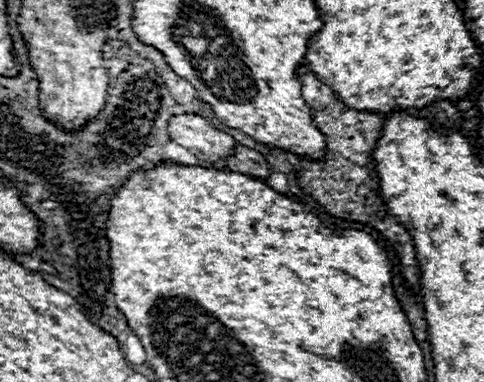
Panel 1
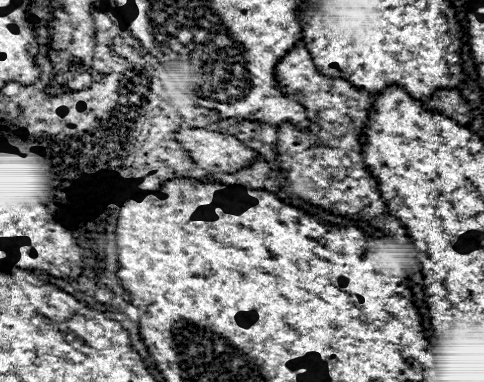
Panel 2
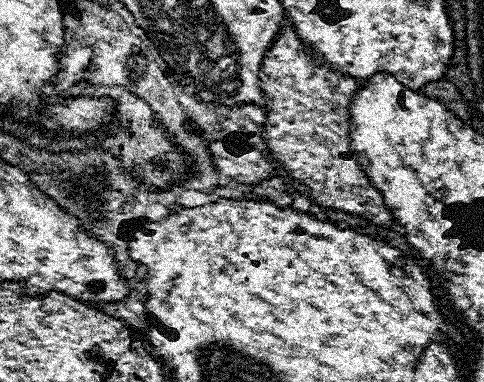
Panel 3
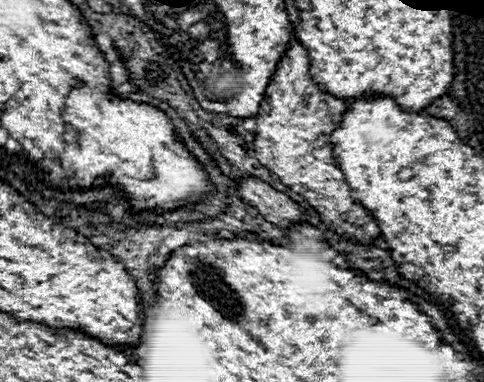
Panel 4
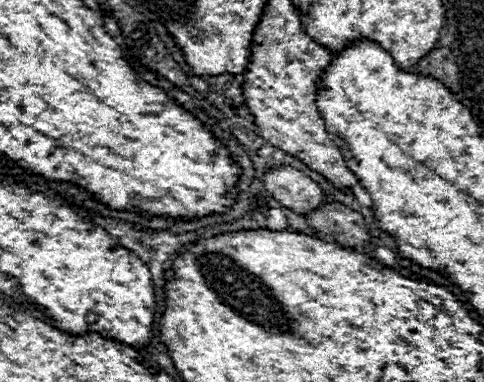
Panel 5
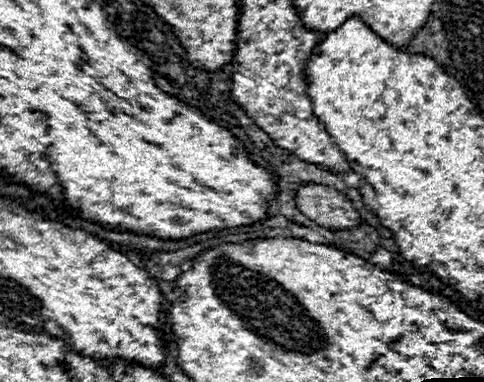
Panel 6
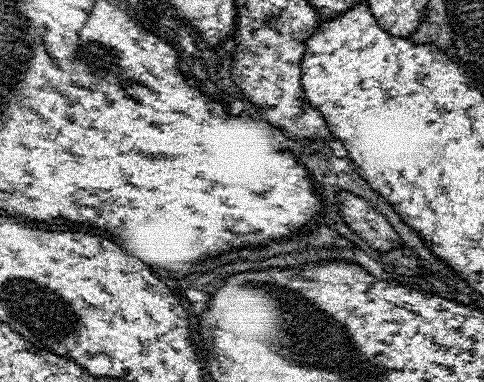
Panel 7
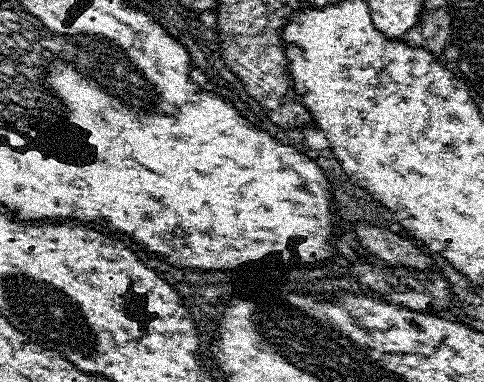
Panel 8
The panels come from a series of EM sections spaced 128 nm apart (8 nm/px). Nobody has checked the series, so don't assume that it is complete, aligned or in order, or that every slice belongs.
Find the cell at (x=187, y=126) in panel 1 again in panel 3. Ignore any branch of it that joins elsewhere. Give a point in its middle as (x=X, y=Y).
(x=241, y=162)

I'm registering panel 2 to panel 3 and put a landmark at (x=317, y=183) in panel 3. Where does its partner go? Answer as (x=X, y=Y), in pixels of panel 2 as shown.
(x=314, y=185)

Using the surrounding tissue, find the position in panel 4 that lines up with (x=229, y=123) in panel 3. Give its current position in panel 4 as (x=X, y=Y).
(x=235, y=147)

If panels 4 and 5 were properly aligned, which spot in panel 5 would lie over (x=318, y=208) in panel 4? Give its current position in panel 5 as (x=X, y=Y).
(x=312, y=176)

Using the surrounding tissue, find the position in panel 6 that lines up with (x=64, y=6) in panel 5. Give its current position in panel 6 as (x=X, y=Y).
(x=62, y=5)

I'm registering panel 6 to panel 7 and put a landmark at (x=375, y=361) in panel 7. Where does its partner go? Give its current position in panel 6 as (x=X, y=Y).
(x=364, y=367)

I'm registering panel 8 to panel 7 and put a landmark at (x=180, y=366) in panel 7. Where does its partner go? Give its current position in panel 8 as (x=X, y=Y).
(x=165, y=359)

